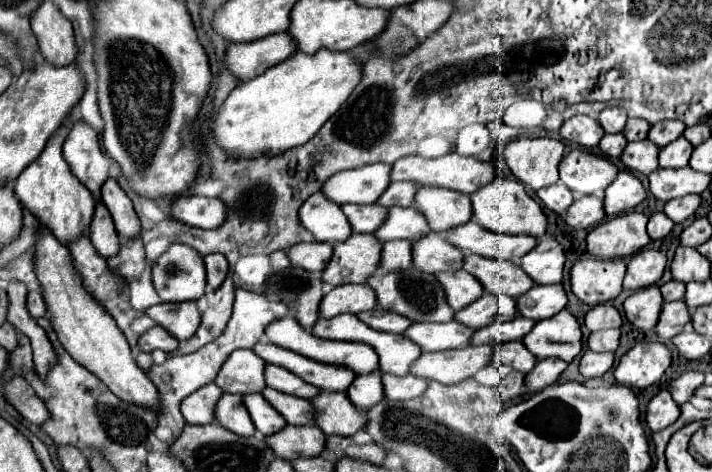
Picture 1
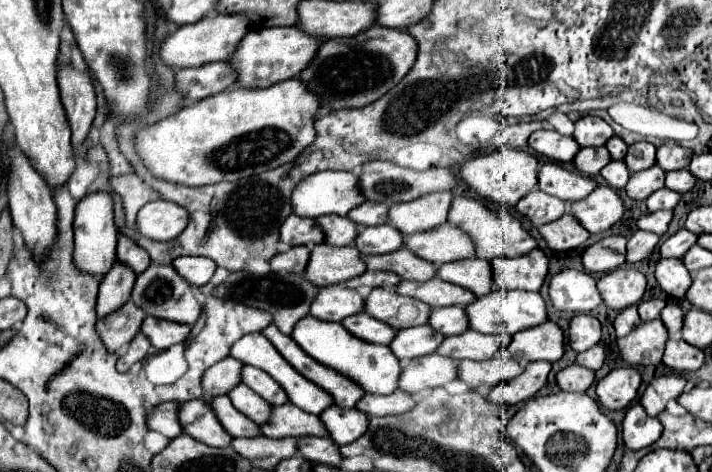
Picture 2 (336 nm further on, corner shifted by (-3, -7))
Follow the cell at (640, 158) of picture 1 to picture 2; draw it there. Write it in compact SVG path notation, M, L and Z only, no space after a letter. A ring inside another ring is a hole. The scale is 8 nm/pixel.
M610 161L610 163L600 171L600 175L608 181L610 187L616 187L616 189L624 187L624 185L628 183L628 179L630 179L628 167L626 167L624 161Z

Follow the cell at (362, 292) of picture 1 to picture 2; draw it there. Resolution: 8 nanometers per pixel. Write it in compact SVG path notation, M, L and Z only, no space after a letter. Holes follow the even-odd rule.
M344 285L322 287L310 307L310 315L320 321L342 321L360 311L364 311L364 297Z

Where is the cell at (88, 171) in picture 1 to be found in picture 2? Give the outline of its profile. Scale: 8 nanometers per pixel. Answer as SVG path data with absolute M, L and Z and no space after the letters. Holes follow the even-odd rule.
M104 191L84 195L76 205L76 217L74 217L74 241L76 241L74 265L80 267L80 271L102 277L116 261L116 239L118 239L118 229L114 225L112 195Z

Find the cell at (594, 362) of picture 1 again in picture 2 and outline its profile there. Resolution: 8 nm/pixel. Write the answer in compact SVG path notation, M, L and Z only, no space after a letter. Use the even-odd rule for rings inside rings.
M574 363L574 365L568 365L566 369L558 371L556 381L558 381L558 387L562 391L582 393L594 383L594 371L588 371L586 367L580 367Z

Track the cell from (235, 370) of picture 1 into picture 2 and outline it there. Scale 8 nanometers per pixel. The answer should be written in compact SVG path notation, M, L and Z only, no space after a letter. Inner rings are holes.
M226 357L212 365L204 377L202 377L202 387L206 397L218 397L218 395L228 395L232 387L236 387L242 381L242 363L234 357Z

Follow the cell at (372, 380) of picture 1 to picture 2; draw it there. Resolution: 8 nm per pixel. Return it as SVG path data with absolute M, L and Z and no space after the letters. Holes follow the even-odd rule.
M328 407L322 411L320 419L324 421L330 437L336 445L348 445L356 441L368 429L368 415L356 411L356 407L344 411L344 407Z

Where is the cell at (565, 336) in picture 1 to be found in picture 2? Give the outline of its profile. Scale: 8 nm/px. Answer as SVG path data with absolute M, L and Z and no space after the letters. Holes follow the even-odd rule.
M546 321L540 327L532 327L528 331L518 331L508 345L508 355L520 363L530 361L558 361L566 353L564 349L564 333L554 321Z

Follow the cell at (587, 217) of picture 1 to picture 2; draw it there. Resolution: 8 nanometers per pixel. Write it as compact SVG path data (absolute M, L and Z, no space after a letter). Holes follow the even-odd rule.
M564 213L560 219L540 227L540 235L546 239L548 247L554 251L576 249L584 245L586 239L590 237L590 233L584 231L580 223L576 223L576 217L572 213Z

